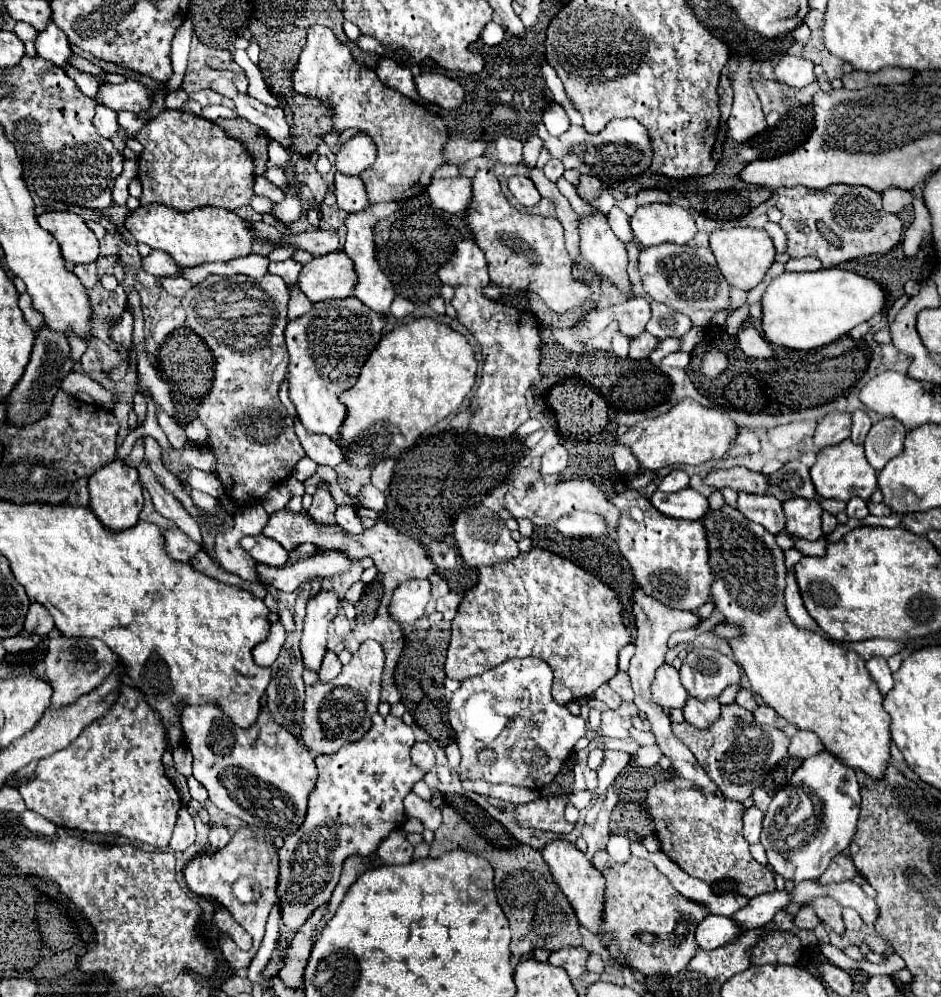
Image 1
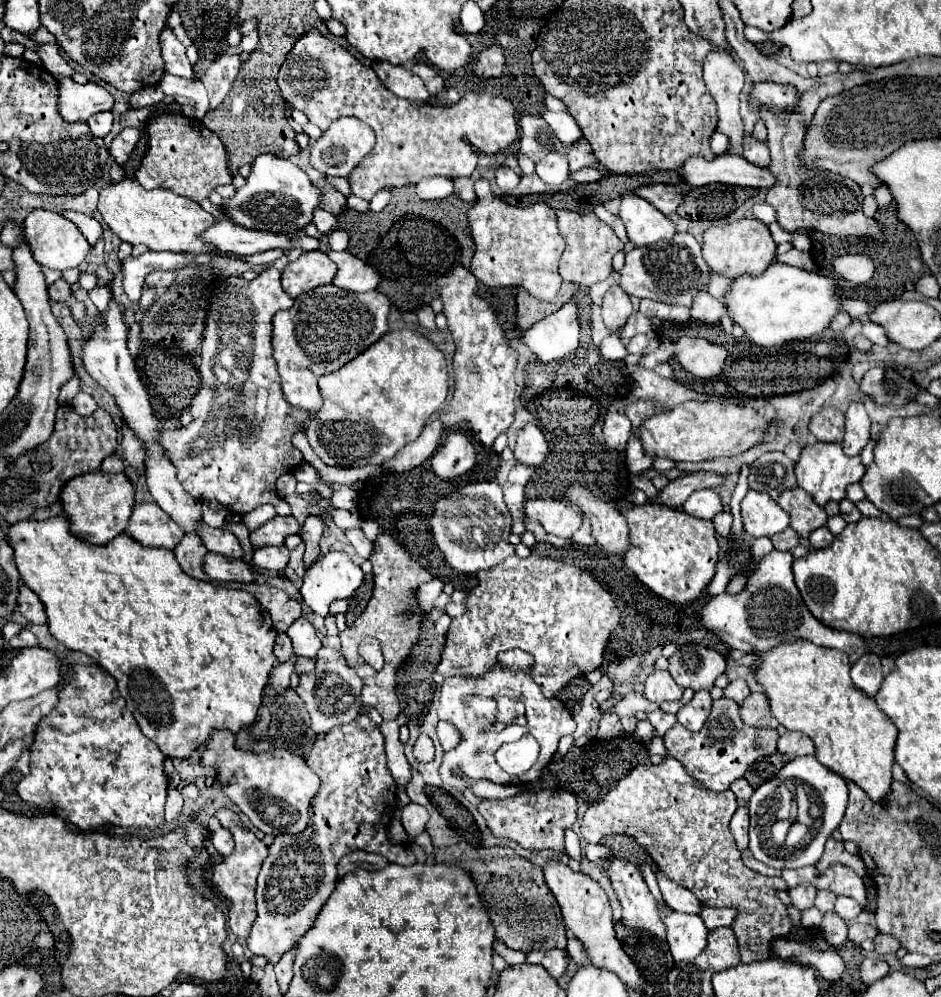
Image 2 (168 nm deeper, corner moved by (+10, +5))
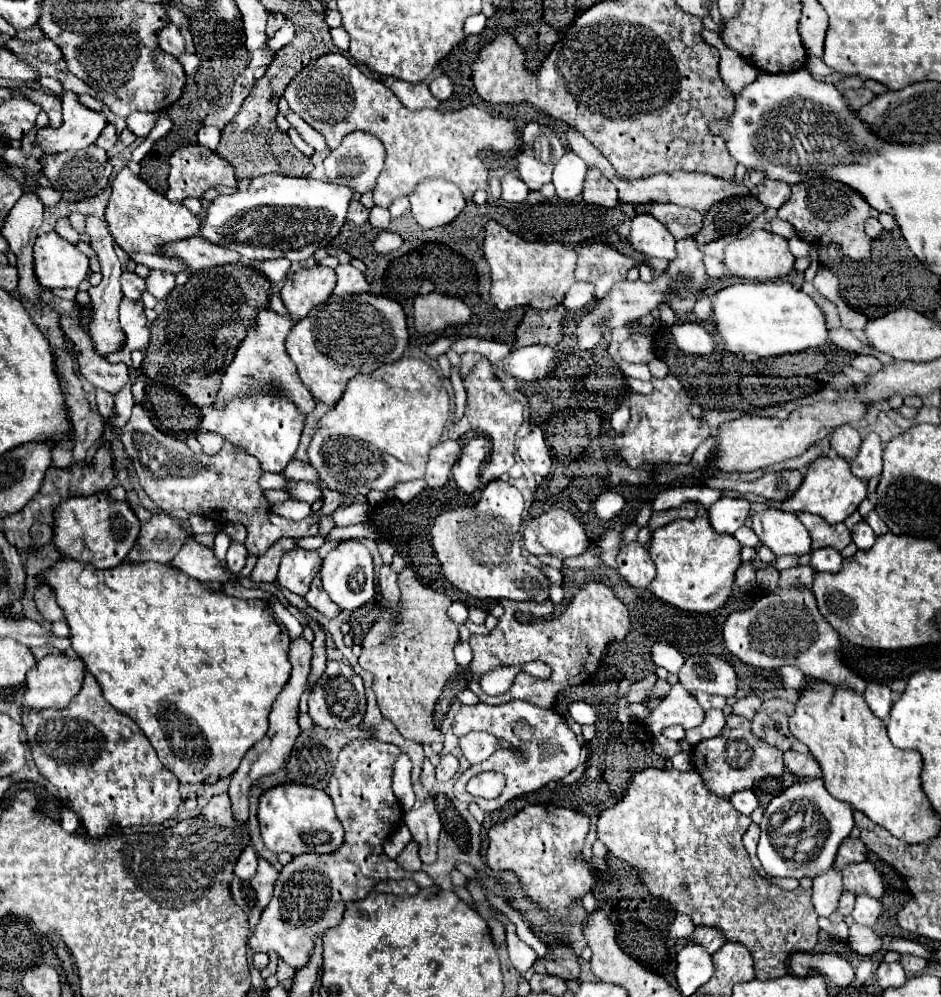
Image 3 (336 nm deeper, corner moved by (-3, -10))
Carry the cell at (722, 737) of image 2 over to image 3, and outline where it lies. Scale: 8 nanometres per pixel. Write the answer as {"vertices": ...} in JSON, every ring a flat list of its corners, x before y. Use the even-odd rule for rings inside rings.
{"vertices":[[730,714,726,718,726,726,720,732,720,736,704,740,692,748,692,760,698,774,704,778,704,784,716,796,724,796,724,798,730,798,738,790,752,788,754,782,762,778,768,778,768,776,774,778,784,772,782,752,766,744,758,736,754,736,750,730,750,720,736,714]]}

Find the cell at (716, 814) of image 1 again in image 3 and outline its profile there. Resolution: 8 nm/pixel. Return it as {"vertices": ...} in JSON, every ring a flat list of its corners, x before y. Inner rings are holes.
{"vertices":[[646,768,642,772,636,772,628,784,628,790,626,790,626,796,614,804,612,808,608,810,602,810,598,816,596,816,596,838,600,842,604,842,604,846,608,848,608,852,612,852,616,858,628,862,632,868,638,870,638,878,640,882,648,888,648,892,652,894,652,898,656,900,656,908,658,910,670,910,672,914,686,914,692,918,692,922,696,926,712,926,716,930,720,930,724,934,724,938,728,942,740,942,744,944,752,958,754,958,754,970,756,970,756,978,758,980,772,980,772,978,782,978,788,974,788,960,792,954,796,952,808,952,811,953,818,944,818,924,816,924,816,912,814,912,814,906,812,906,812,890,810,888,802,888,798,886,796,890,782,890,778,886,772,886,768,880,764,880,758,870,752,866,750,858,746,856,746,848,742,844,742,836,744,832,748,830,748,826,752,824,750,816,742,816,732,804,728,798,720,798,720,796,714,796,704,784,702,784,702,776,698,776,696,770,690,770,690,772,678,772,674,768]]}

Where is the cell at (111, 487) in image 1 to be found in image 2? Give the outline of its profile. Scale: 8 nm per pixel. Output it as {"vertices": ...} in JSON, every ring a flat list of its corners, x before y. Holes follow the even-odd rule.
{"vertices":[[105,471,73,477,73,481,65,483,61,491,63,509,71,521,71,533,93,545,105,545,127,529,127,521,133,513,133,497,135,489,125,473]]}

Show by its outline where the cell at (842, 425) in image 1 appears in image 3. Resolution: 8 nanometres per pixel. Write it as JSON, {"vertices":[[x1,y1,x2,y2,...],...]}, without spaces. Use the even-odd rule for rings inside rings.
{"vertices":[[850,424,838,426,832,434,830,434,830,446,836,450,838,456,842,456,844,460,854,460,858,454,858,448,862,444,862,438,858,434,856,428,852,428]]}

